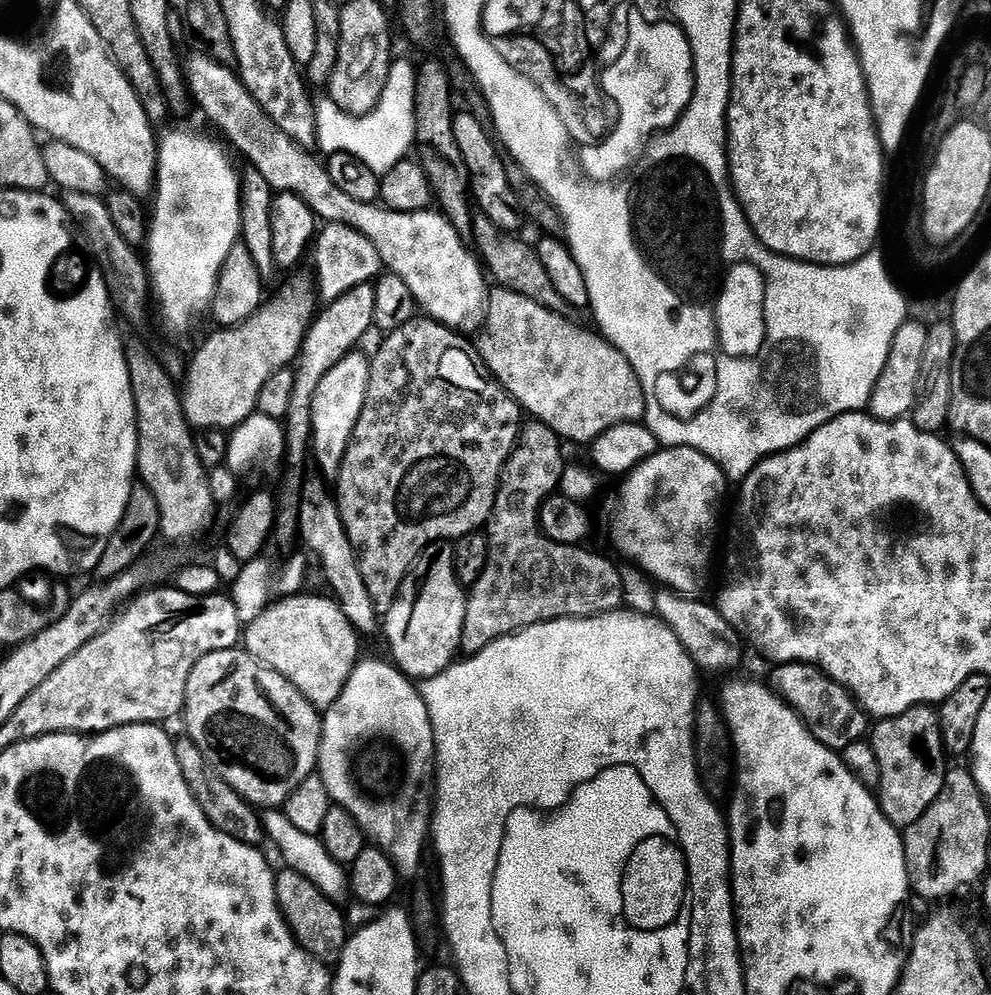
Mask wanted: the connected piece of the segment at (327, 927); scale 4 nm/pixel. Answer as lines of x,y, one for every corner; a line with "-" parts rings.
291,870
276,872
276,900
280,904
280,912
292,933
296,935
296,941
316,960
321,962
339,961
344,953
344,945
348,942
350,928
344,925
344,916
339,912
337,901
328,900
314,882
310,882
302,874

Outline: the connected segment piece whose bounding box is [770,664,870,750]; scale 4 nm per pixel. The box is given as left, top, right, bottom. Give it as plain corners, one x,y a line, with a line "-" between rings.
782,664
771,669
770,687
777,696
800,715
804,725
818,742
833,750
843,750
849,744
863,741
869,735
869,717
854,697
838,682
834,682
819,668
808,664

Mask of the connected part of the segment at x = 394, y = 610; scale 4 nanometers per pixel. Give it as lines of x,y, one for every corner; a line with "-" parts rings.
451,547
425,548
408,571
408,577
400,583
400,593
383,617
382,632
384,628
388,648
392,651
391,663
413,682
432,680
442,674
452,667
460,652
468,605
466,588
455,571
440,572
440,568
451,569
453,564
454,552

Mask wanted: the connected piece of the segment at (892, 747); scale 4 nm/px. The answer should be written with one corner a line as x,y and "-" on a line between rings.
921,706
912,708
909,712
904,712
900,716
891,716
888,720
879,721
875,725
874,735
870,740
870,748
874,753
874,768
880,771
880,792
878,788
878,799
880,809
894,827
901,830
907,830
914,822
918,822
918,818
922,818
922,814
926,814
926,810
931,806
940,793
944,791
946,776
943,771
939,772
936,768
931,768
924,761
924,743
935,733
938,728
938,712
935,707

